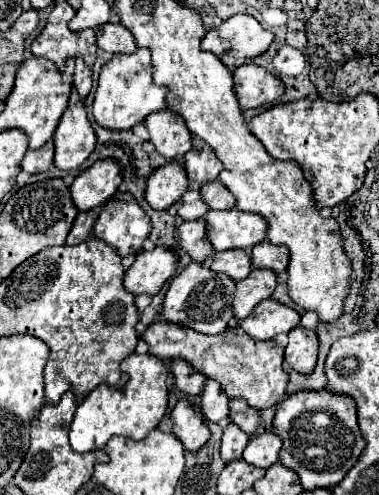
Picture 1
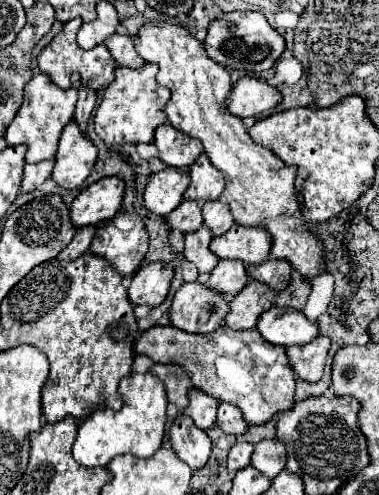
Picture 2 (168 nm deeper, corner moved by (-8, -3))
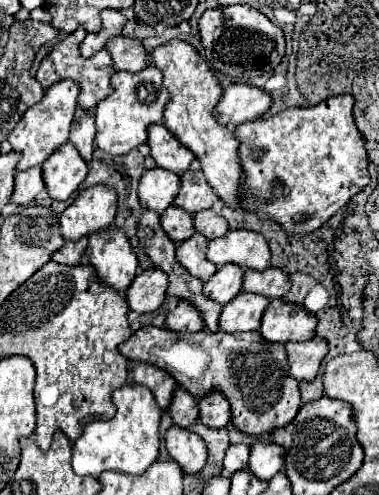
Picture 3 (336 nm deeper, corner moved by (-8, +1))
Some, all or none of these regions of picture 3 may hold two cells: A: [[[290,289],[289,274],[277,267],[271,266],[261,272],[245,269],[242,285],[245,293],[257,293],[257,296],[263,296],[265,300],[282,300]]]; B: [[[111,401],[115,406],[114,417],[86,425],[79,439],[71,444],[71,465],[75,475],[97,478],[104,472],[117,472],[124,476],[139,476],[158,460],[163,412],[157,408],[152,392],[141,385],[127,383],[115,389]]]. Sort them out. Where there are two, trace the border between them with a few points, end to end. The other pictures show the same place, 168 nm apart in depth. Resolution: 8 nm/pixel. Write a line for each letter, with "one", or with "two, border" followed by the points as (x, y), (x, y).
A: one
B: one

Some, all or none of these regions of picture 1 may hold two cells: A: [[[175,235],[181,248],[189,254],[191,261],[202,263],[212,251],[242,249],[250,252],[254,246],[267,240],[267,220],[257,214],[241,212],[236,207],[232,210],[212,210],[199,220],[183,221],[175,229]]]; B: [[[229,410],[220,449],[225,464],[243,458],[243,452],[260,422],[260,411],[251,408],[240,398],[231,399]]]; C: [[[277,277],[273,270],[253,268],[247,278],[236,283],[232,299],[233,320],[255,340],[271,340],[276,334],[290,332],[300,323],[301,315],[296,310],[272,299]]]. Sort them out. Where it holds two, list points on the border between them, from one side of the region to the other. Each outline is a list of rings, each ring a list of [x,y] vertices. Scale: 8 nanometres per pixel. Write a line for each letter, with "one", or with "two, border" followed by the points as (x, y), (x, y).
A: two, border (204, 218), (208, 243), (213, 250)
B: two, border (228, 422), (233, 423), (251, 436)
C: two, border (271, 297), (260, 301), (247, 315), (236, 322)

